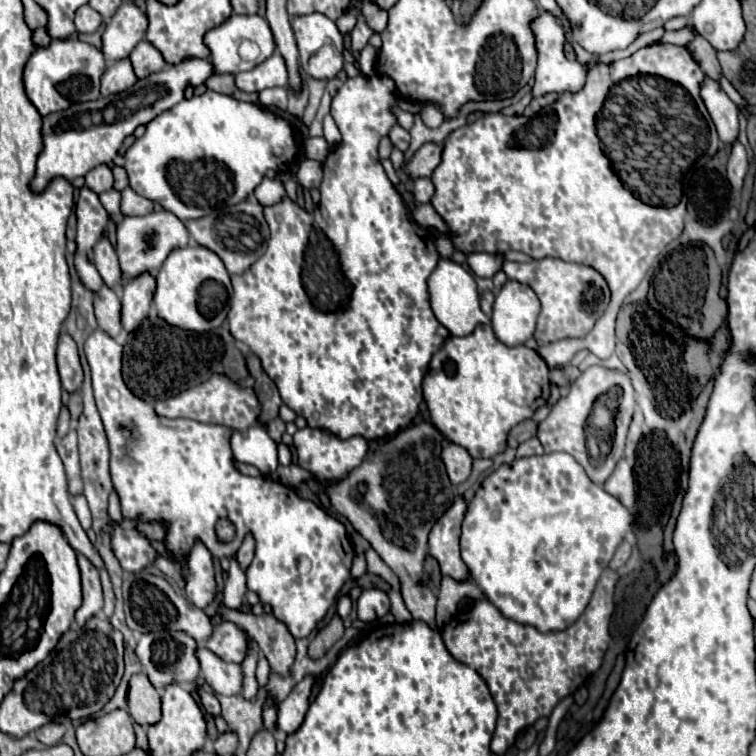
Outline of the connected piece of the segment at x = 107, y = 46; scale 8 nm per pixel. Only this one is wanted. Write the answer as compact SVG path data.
M121 4L101 36L101 52L105 60L129 58L137 42L143 40L145 30L147 16L143 14L143 10L133 4Z

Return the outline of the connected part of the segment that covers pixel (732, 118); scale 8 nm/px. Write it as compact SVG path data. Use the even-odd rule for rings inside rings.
M705 76L703 84L701 84L701 98L717 128L721 142L733 144L739 134L737 106L733 104L733 100L723 92L721 84L709 76Z

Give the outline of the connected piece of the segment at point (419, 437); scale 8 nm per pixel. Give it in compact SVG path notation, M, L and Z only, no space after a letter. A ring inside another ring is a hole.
M421 422L387 440L377 452L369 452L349 478L333 484L327 494L339 514L371 542L383 562L399 576L403 600L415 620L435 626L435 594L423 582L423 560L427 556L427 534L433 522L449 510L455 500L453 484L439 458L445 438L433 424ZM435 510L435 520L433 520Z

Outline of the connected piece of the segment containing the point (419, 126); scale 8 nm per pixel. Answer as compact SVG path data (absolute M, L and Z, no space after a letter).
M469 102L467 106L463 106L463 110L459 112L457 118L445 120L437 130L429 130L429 128L421 122L421 118L415 116L415 122L413 122L411 130L409 130L409 134L411 134L411 144L409 144L409 150L405 152L405 160L409 162L411 156L413 156L425 142L443 142L453 130L457 130L457 128L469 124L469 122L467 122L469 114L473 114L473 112L487 112L487 108L489 108L487 102Z

